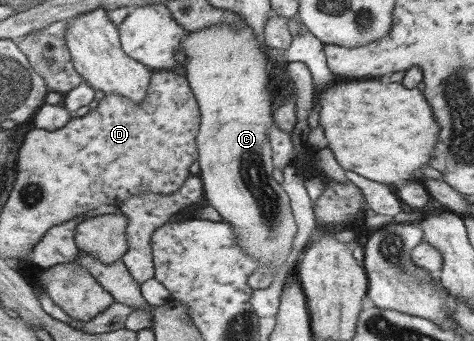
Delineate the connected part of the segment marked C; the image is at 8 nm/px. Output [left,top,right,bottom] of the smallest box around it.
[180,23,295,284]

